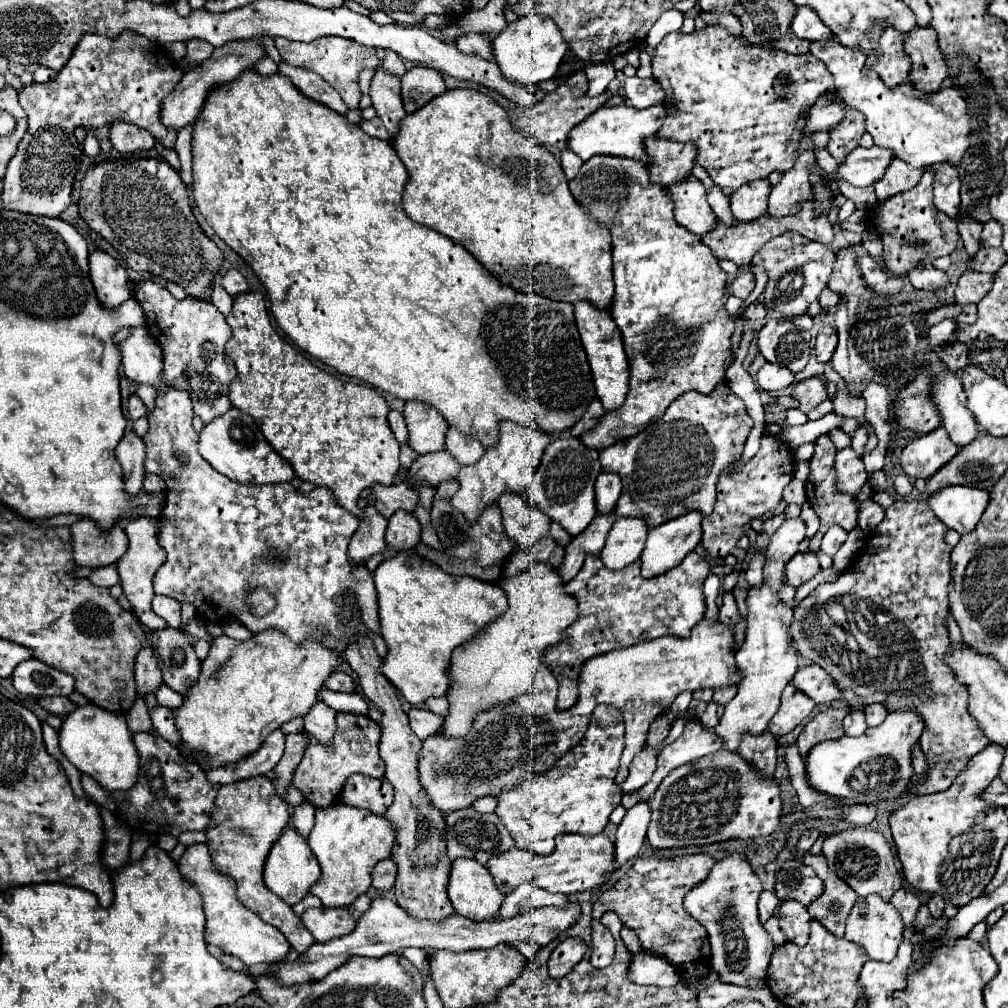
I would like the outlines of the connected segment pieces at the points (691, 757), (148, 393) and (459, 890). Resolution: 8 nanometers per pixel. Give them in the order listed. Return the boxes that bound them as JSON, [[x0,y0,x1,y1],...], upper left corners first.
[[640,721,724,799],[136,385,156,414],[448,859,504,921]]

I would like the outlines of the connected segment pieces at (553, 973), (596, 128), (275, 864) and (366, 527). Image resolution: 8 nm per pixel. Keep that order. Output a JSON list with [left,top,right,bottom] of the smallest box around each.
[[548,937,586,979],[568,105,666,163],[264,827,320,905],[348,505,388,565]]

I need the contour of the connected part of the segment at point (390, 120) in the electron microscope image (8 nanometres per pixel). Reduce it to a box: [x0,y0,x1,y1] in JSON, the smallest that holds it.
[370,67,406,137]

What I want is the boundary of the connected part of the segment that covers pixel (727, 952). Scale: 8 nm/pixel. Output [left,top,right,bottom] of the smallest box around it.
[684,853,774,985]

